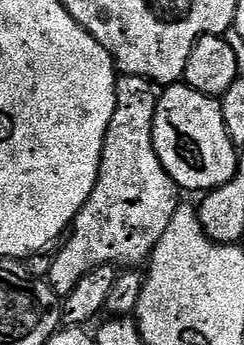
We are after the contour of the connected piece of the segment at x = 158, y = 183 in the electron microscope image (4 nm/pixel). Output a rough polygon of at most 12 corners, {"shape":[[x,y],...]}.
{"shape":[[118,77],[96,186],[52,256],[60,298],[138,266],[180,189],[154,149],[156,85]]}

